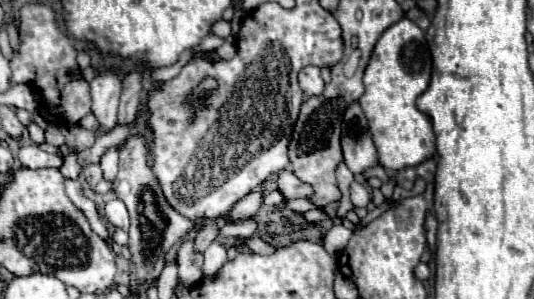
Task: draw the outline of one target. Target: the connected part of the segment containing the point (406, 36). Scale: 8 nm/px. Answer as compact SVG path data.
M404 17L380 35L364 71L366 91L358 103L370 121L370 133L378 149L380 165L390 171L418 165L436 151L432 123L428 115L416 107L418 95L428 87L430 73L430 49L424 43L424 31L414 21Z

